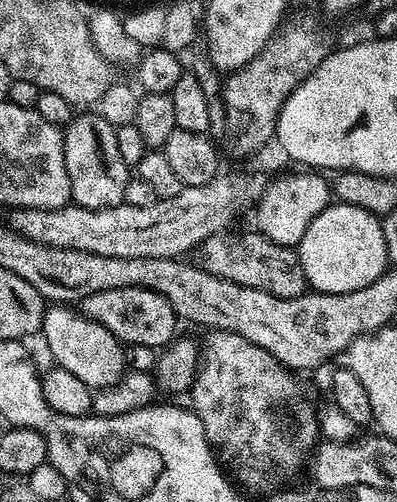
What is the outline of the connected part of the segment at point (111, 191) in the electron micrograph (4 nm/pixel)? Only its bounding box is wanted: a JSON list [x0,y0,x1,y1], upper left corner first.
[64,113,132,211]

